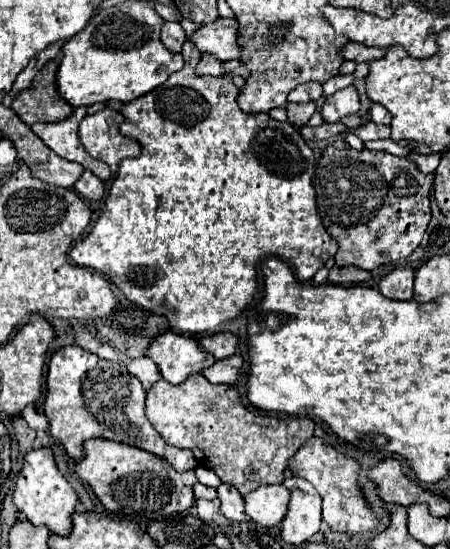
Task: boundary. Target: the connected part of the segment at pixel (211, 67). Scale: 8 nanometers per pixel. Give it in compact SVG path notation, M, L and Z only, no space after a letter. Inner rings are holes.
M203 54L199 64L197 64L197 74L199 76L205 76L205 74L211 74L211 76L225 76L225 72L221 70L221 60L209 56L209 54Z

